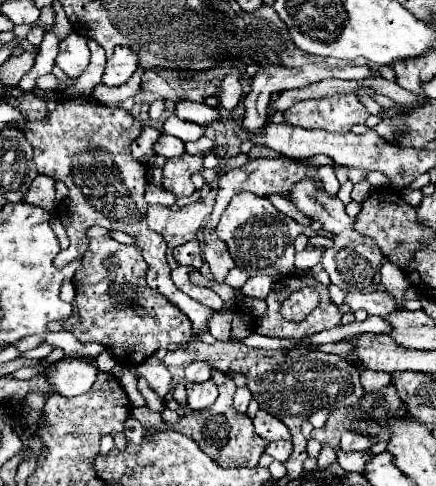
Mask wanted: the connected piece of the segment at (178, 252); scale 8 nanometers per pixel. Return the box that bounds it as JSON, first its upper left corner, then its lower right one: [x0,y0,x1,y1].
[172,239,202,269]

